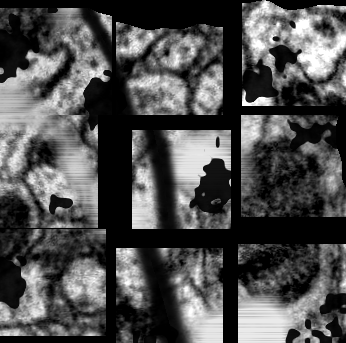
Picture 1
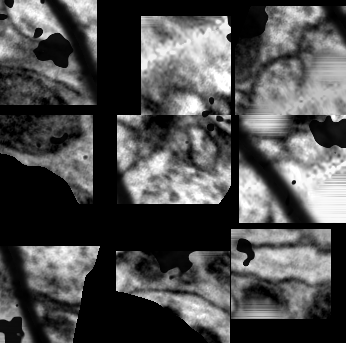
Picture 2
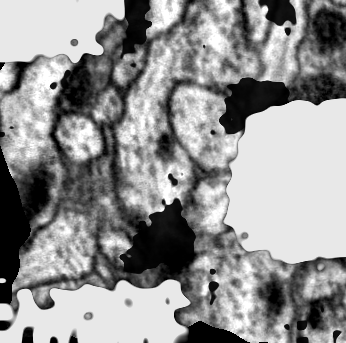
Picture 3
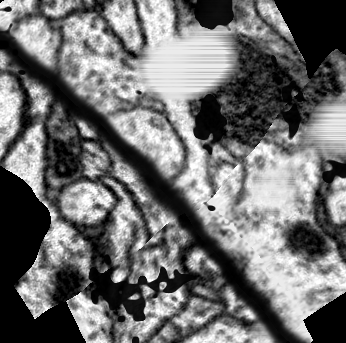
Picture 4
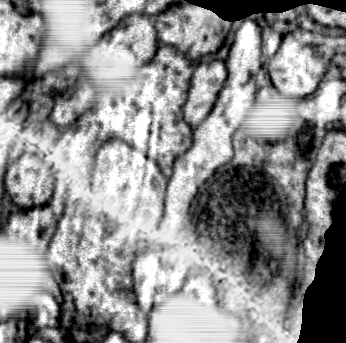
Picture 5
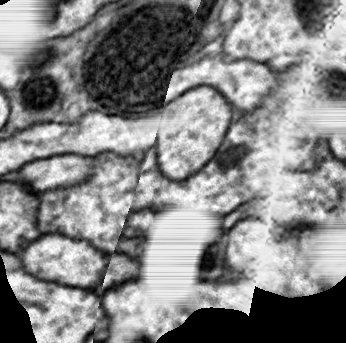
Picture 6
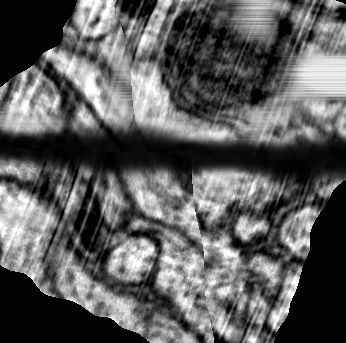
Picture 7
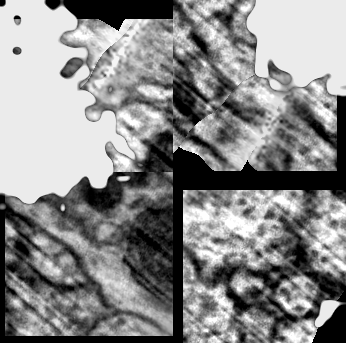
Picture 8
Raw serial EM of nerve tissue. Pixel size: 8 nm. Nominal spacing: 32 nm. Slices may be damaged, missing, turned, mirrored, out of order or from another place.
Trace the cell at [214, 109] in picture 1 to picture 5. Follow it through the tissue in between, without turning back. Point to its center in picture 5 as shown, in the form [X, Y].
[207, 81]

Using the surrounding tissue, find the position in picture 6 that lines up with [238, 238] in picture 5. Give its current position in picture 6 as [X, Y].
[151, 57]

